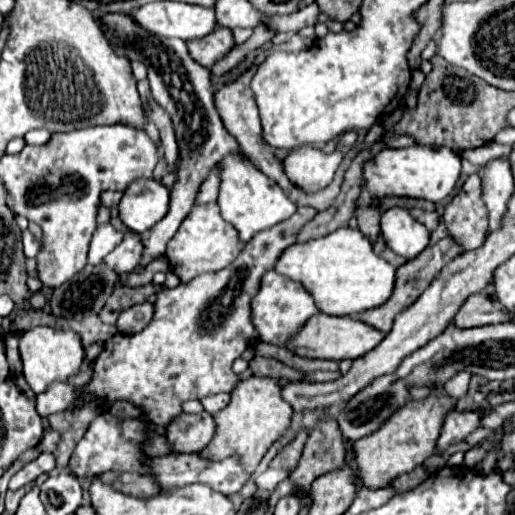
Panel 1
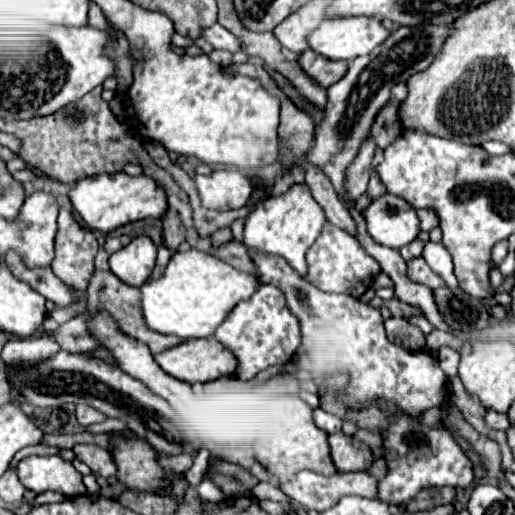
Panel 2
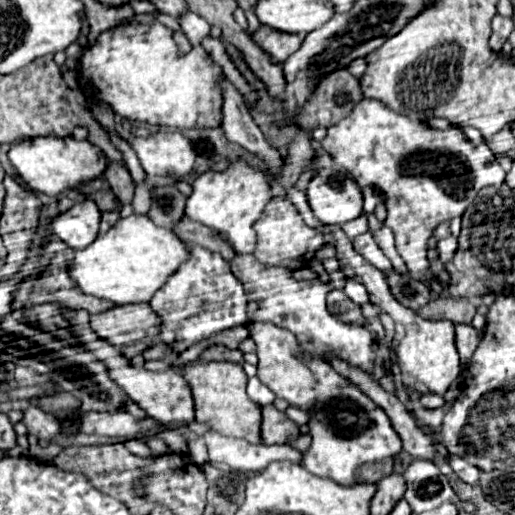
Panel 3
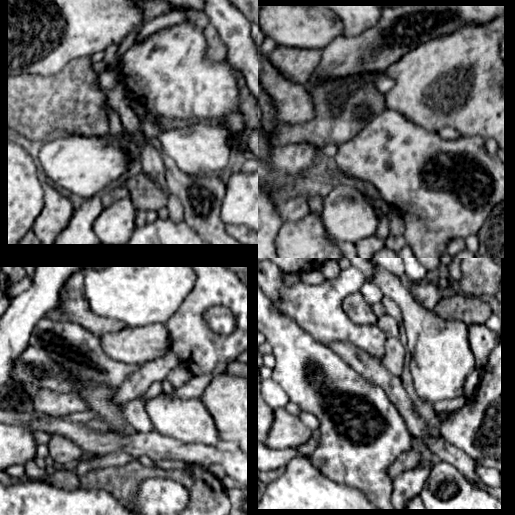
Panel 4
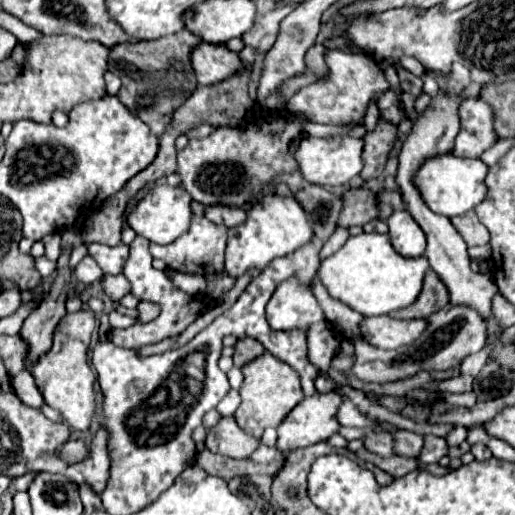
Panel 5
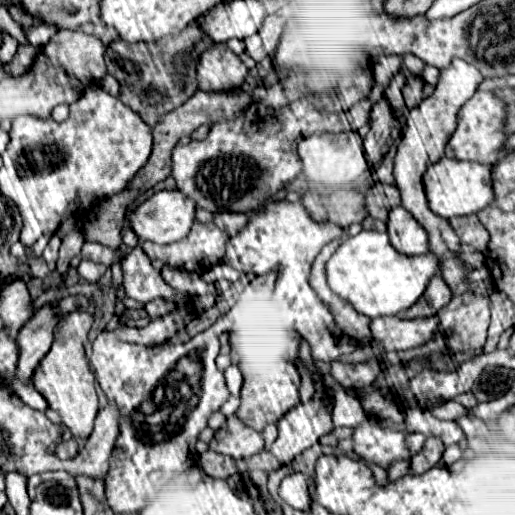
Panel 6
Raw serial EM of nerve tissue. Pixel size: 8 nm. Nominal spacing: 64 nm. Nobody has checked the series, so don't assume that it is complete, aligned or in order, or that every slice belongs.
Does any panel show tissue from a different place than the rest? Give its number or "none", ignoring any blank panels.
none

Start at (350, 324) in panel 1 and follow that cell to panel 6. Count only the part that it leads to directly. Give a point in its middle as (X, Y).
(394, 335)

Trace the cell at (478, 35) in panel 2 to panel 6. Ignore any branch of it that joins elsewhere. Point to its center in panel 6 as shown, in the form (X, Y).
(60, 75)

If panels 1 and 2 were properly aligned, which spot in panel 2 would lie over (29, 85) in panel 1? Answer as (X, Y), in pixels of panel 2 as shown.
(506, 98)

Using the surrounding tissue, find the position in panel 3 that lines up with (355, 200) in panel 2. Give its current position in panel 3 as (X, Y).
(303, 172)

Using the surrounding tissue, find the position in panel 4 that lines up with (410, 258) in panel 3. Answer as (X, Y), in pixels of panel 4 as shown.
(424, 259)

